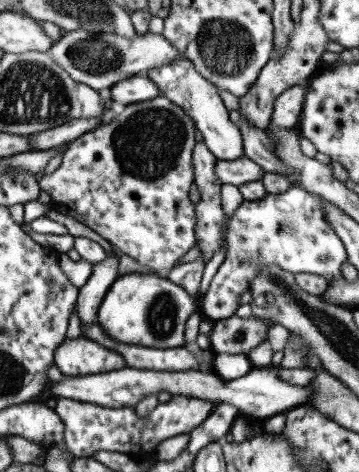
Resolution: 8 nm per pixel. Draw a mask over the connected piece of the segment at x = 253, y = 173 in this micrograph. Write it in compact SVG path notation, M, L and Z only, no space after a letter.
M239 156L237 160L231 161L215 159L214 172L221 185L231 184L237 187L255 180L261 181L263 177L259 165L245 156Z

